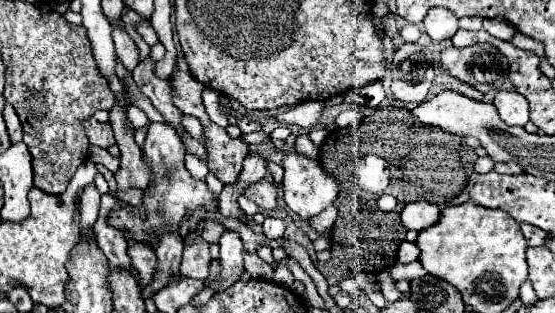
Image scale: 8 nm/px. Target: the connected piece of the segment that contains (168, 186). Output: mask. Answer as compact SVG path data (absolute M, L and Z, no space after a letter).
M149 123L149 131L147 131L147 137L145 137L145 147L143 147L143 157L149 163L151 175L157 179L157 185L149 187L145 191L143 205L145 205L147 215L143 217L133 205L119 201L119 207L111 213L109 223L113 227L121 229L121 231L131 231L135 241L147 243L149 241L149 235L147 235L149 229L159 237L165 225L173 227L177 231L179 229L179 221L189 211L195 211L201 205L205 205L209 209L215 209L217 203L215 203L213 193L207 189L207 183L205 181L195 181L189 175L189 171L185 169L185 163L183 163L185 153L187 151L183 147L183 141L179 139L177 131L171 125L167 125L167 123Z

